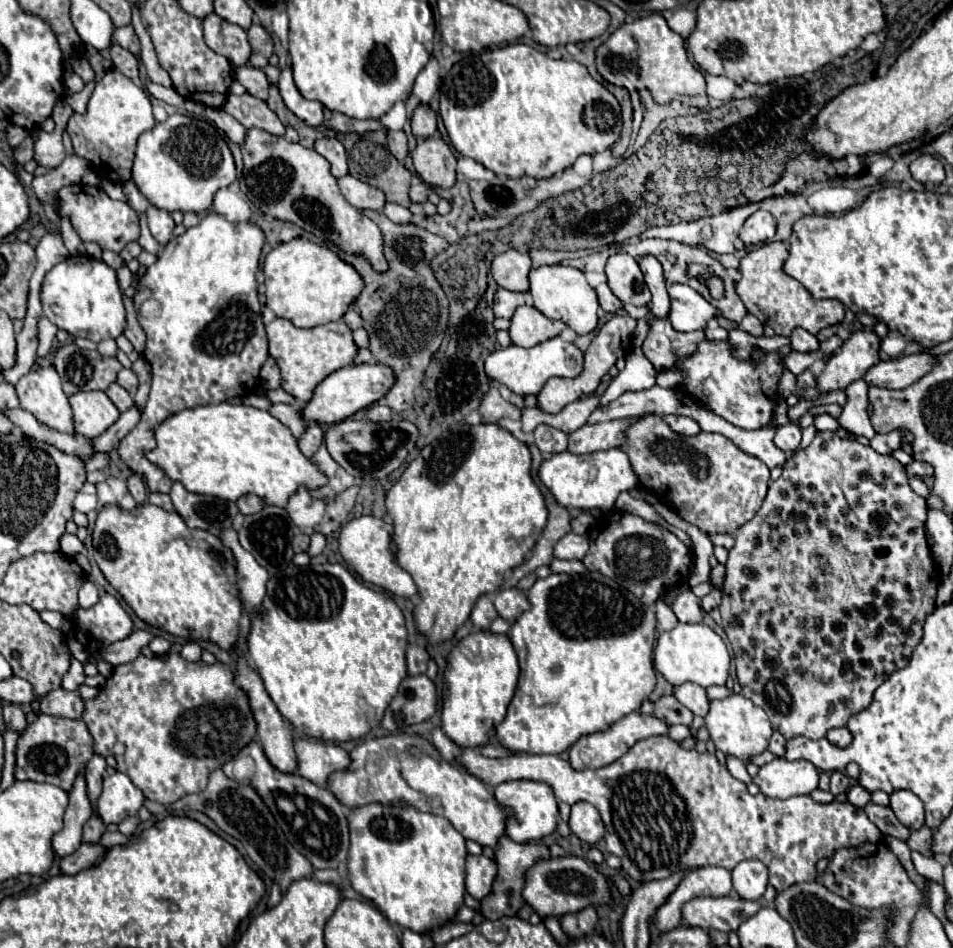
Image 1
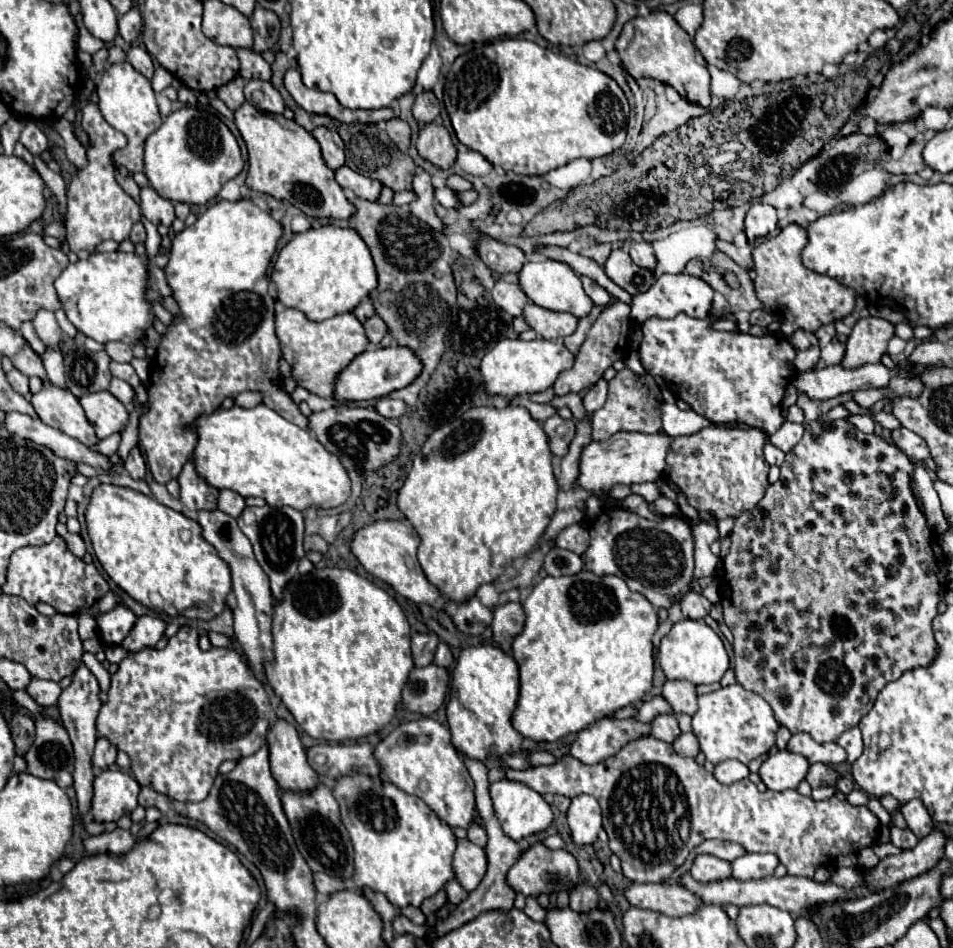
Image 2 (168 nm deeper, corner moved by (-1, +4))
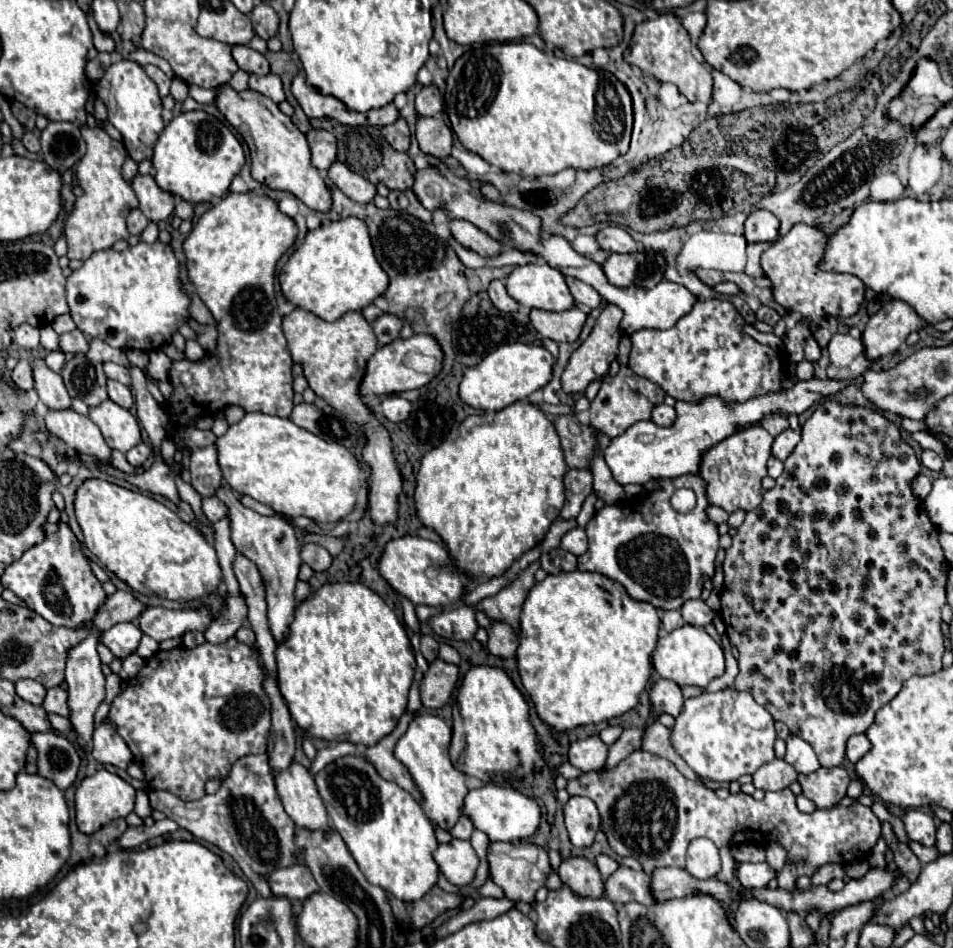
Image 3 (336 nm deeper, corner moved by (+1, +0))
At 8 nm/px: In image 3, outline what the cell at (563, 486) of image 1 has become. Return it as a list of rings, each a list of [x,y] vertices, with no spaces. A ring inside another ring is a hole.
[[[862,375],[856,379],[830,379],[830,377],[818,379],[818,377],[814,377],[808,381],[794,383],[794,387],[790,391],[782,389],[780,393],[750,399],[748,403],[728,405],[720,397],[708,397],[696,405],[676,401],[674,405],[676,423],[672,427],[660,427],[652,421],[638,421],[606,445],[604,459],[612,471],[612,477],[620,485],[628,485],[628,483],[644,485],[644,483],[648,483],[652,479],[660,479],[660,477],[672,479],[672,477],[680,477],[680,475],[688,475],[688,473],[698,473],[702,453],[706,449],[710,449],[712,445],[720,443],[722,439],[726,439],[728,435],[736,433],[736,427],[754,425],[766,413],[772,413],[772,411],[780,411],[784,415],[802,413],[808,407],[812,407],[816,401],[834,397],[836,393],[844,391],[848,385],[862,385],[862,383],[864,383]]]

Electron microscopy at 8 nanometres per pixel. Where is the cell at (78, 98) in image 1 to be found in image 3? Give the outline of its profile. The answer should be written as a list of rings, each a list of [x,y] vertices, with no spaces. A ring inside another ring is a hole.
[[[80,127],[84,141],[88,145],[84,157],[76,165],[76,181],[82,187],[82,195],[74,203],[74,211],[66,221],[66,243],[68,243],[68,259],[82,259],[86,261],[92,253],[110,249],[118,239],[128,239],[126,231],[126,217],[132,209],[138,207],[138,199],[132,187],[122,179],[122,163],[126,159],[126,147],[122,141],[112,139],[100,127]]]

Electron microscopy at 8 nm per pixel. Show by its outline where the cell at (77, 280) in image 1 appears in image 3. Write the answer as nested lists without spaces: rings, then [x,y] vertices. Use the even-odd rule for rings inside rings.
[[[140,241],[138,245],[128,247],[126,251],[104,249],[94,253],[80,269],[72,271],[72,275],[66,279],[66,301],[76,327],[84,335],[100,339],[124,351],[126,349],[152,351],[162,347],[164,341],[170,341],[178,325],[188,319],[188,303],[190,303],[188,295],[182,293],[180,263],[176,261],[170,245],[164,245],[160,241],[152,245]]]

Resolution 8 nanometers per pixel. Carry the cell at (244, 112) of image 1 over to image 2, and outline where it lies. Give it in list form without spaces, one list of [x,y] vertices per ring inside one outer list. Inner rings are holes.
[[[250,79],[244,87],[244,95],[246,95],[246,101],[250,101],[260,111],[268,111],[268,113],[282,113],[284,111],[282,95],[270,81]]]

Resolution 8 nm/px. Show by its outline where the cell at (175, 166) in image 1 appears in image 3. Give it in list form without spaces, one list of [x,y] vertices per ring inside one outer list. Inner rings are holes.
[[[204,111],[176,115],[160,133],[152,155],[152,167],[156,169],[154,179],[158,187],[194,205],[208,203],[214,197],[224,197],[230,181],[240,173],[244,161],[242,145],[234,133],[222,121]]]

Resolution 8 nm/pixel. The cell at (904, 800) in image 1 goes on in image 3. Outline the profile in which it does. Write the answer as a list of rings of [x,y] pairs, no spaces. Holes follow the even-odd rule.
[[[910,809],[902,817],[902,821],[904,821],[906,833],[912,841],[918,841],[926,847],[934,847],[934,843],[936,843],[936,825],[934,825],[932,815],[928,815],[926,811],[920,811],[920,809]]]

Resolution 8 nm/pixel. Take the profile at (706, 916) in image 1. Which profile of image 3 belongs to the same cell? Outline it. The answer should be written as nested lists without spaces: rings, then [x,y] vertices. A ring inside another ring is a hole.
[[[618,867],[610,875],[610,879],[604,883],[606,897],[610,897],[612,903],[624,905],[630,901],[638,901],[642,905],[652,905],[656,903],[650,887],[650,877],[644,875],[644,871],[632,871],[626,867]]]

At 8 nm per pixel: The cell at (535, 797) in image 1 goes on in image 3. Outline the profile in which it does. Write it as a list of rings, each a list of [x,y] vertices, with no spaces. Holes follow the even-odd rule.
[[[484,785],[480,789],[472,789],[464,799],[462,813],[468,815],[474,827],[484,831],[490,837],[490,841],[504,841],[504,843],[522,841],[532,837],[540,825],[538,803],[524,793],[502,785]]]

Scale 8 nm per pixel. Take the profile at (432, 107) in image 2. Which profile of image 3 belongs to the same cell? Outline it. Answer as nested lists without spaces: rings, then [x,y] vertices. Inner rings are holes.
[[[436,85],[422,87],[422,91],[416,95],[416,113],[420,117],[434,117],[442,111],[442,99]]]

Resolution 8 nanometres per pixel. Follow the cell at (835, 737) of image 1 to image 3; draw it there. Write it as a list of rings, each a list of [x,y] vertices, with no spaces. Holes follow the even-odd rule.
[[[852,735],[846,743],[846,759],[856,763],[868,749],[870,749],[870,741],[866,739],[866,735]]]

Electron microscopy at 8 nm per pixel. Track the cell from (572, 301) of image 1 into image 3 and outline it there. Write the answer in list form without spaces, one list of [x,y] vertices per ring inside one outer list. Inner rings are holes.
[[[548,263],[514,267],[506,279],[508,293],[526,307],[544,311],[568,311],[576,305],[564,275]]]

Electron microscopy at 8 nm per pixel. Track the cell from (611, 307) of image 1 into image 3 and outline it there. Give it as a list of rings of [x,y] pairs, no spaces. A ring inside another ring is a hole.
[[[566,277],[566,285],[570,287],[570,293],[572,293],[572,297],[576,299],[576,303],[584,303],[584,305],[588,305],[590,309],[600,307],[602,297],[598,295],[598,291],[596,291],[594,287],[582,283],[582,281],[576,279],[576,277]]]

